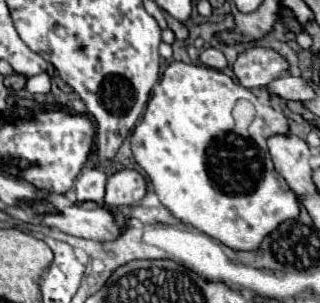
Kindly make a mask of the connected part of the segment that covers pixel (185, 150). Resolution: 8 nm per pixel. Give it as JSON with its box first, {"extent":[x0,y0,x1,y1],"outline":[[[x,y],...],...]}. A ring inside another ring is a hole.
{"extent":[130,63,300,251],"outline":[[[170,63],[162,79],[154,85],[148,107],[140,123],[134,127],[130,143],[136,163],[146,171],[162,205],[168,207],[174,217],[190,223],[198,231],[204,231],[234,251],[254,251],[258,249],[260,241],[272,229],[276,229],[276,225],[300,215],[298,195],[276,173],[266,147],[268,135],[286,131],[288,123],[280,111],[272,109],[270,105],[262,105],[250,89],[234,83],[222,71],[204,65]],[[238,99],[250,99],[256,107],[256,119],[252,121],[252,131],[248,131],[248,137],[236,135],[232,131],[232,109]]]}

